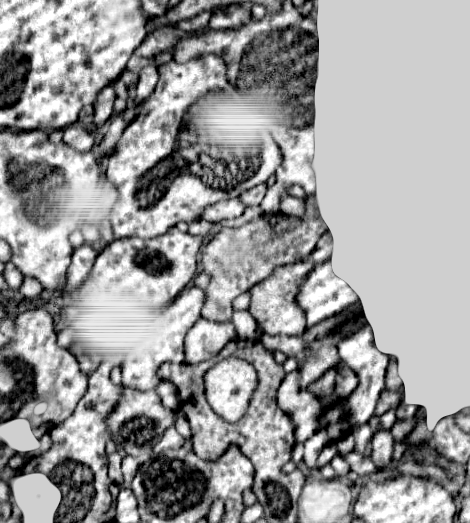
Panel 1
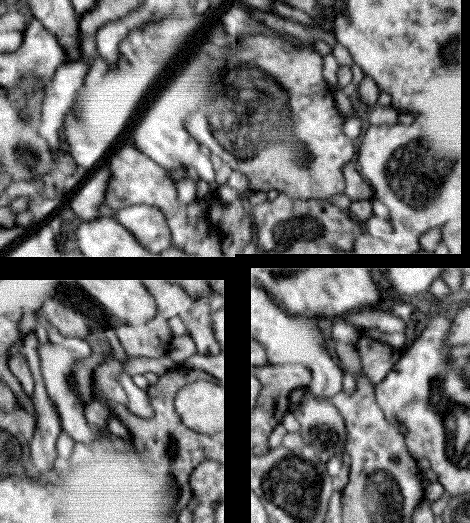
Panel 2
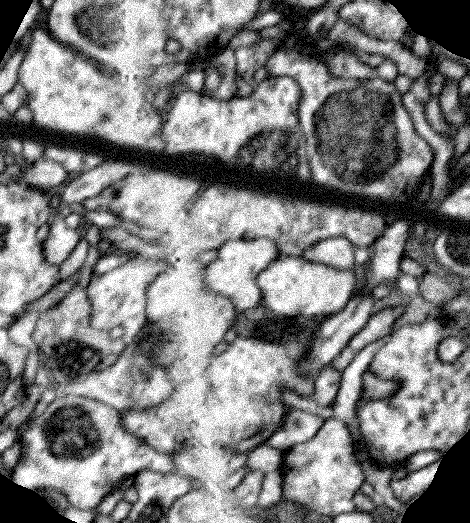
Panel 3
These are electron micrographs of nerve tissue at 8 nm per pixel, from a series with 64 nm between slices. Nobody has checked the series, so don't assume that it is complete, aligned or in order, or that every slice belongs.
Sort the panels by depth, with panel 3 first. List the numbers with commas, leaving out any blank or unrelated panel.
3, 1, 2

